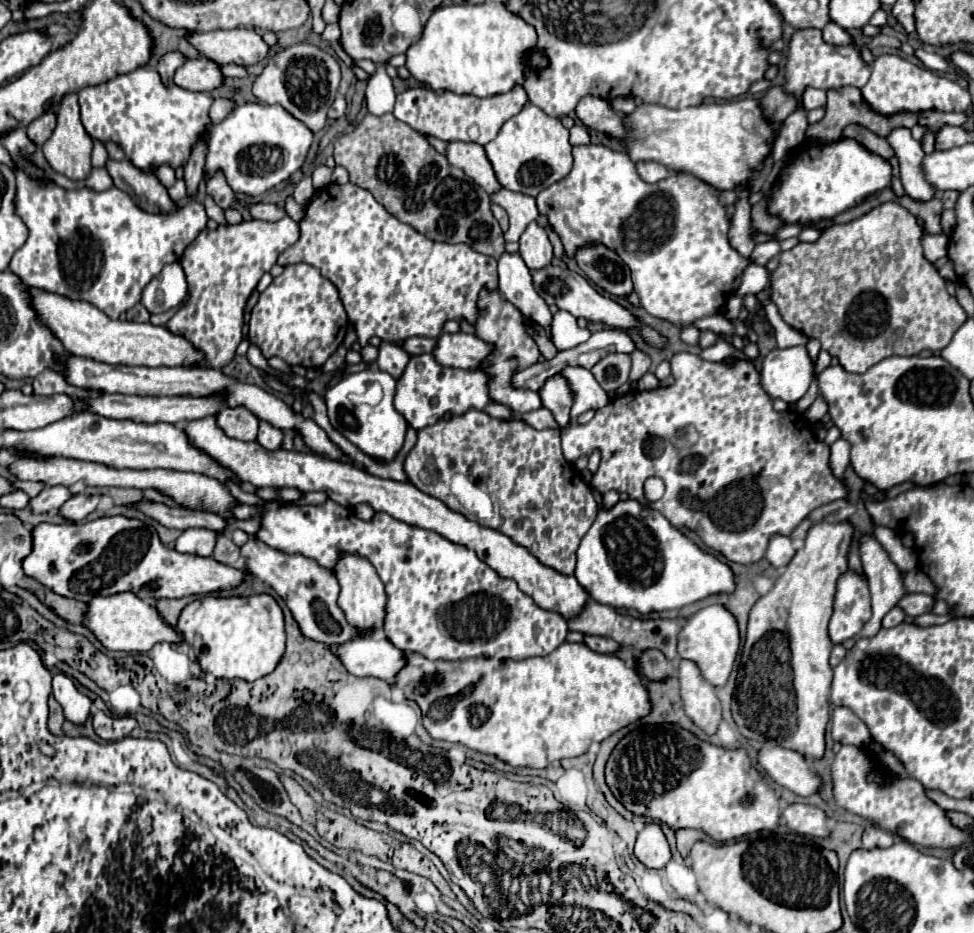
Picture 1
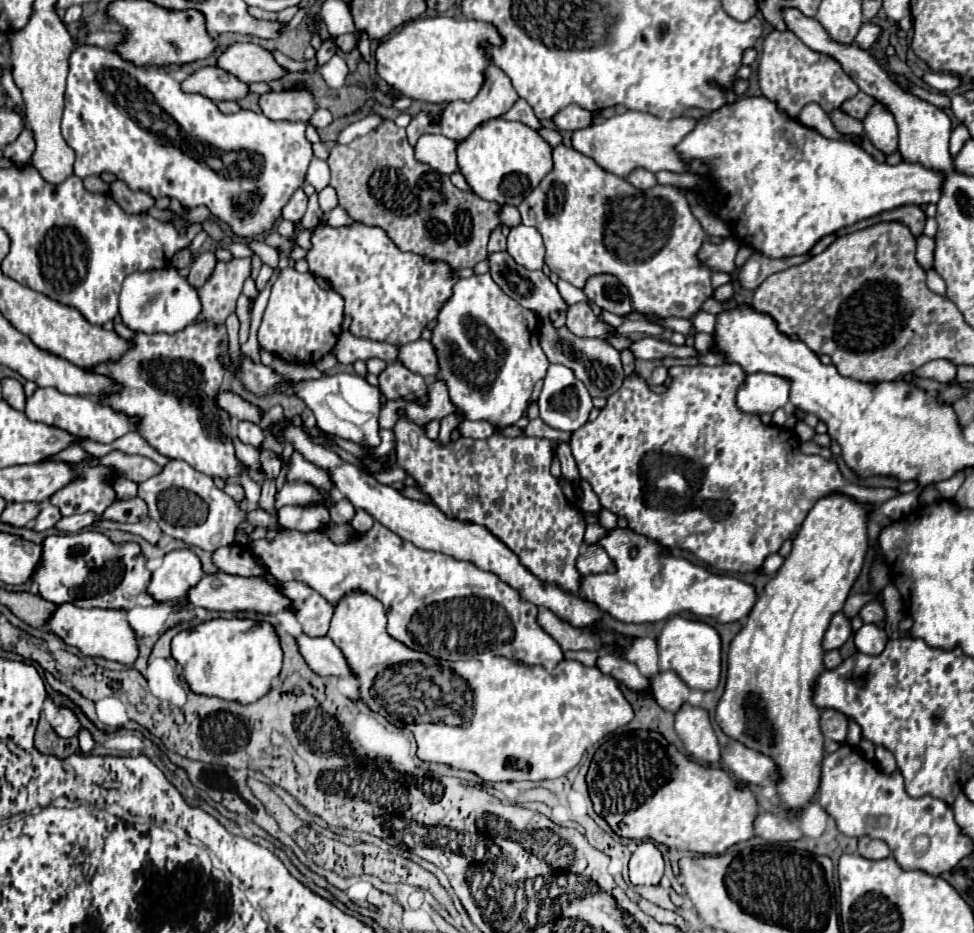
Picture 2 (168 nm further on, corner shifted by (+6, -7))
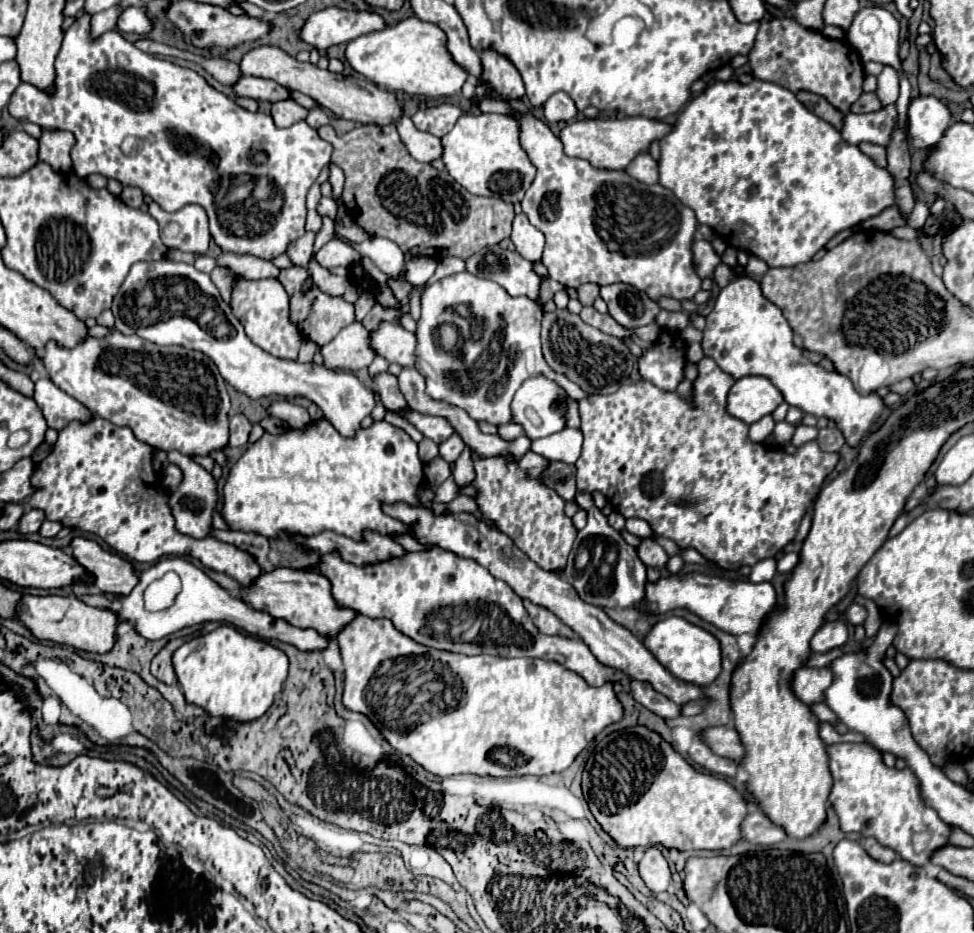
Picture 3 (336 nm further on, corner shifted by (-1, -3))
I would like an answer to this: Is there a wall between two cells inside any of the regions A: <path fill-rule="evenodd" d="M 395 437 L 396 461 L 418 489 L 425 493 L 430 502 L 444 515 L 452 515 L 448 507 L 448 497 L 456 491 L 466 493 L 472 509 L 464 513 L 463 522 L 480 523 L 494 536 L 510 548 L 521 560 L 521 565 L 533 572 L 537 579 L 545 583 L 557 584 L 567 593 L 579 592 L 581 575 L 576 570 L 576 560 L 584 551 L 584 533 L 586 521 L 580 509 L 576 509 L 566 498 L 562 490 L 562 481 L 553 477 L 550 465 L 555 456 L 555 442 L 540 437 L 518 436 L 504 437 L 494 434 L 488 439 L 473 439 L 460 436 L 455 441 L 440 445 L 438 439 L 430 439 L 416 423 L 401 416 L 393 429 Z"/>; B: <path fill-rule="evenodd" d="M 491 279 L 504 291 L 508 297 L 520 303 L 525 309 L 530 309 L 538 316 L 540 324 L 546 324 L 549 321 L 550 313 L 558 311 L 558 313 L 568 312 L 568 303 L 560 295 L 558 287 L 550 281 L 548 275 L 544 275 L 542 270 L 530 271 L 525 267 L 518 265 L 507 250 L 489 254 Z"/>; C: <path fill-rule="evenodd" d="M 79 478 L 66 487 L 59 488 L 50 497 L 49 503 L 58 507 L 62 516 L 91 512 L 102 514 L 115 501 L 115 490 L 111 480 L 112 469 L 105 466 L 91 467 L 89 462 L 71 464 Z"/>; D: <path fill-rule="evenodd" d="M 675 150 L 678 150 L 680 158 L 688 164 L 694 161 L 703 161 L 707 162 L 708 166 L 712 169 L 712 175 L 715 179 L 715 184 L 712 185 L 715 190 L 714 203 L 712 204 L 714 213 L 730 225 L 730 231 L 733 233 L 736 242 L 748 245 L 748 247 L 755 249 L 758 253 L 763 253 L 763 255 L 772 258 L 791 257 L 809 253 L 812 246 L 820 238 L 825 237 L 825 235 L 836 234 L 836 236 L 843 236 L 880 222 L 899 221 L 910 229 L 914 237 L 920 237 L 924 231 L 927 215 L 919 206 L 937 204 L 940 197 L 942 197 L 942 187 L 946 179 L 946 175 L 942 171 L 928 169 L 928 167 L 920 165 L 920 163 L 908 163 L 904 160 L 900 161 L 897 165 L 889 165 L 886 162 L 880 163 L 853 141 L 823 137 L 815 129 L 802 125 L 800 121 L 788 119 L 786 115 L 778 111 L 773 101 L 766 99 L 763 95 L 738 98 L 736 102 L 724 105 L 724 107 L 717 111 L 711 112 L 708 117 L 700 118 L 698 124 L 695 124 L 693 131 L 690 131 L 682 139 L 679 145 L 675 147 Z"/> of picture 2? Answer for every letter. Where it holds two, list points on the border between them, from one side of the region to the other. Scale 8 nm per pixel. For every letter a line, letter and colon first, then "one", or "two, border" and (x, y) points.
A: one
B: one
C: one
D: two, border (919, 205), (913, 203), (901, 204), (843, 226), (837, 229), (835, 233)

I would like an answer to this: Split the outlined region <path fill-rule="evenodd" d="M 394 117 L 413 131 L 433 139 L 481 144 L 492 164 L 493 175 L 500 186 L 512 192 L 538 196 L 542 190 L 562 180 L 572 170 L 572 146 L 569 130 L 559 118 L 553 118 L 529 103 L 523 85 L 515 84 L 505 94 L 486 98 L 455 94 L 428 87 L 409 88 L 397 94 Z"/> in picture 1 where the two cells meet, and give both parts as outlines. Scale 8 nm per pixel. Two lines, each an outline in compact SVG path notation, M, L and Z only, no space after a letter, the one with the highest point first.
M515 84L505 94L494 94L486 98L455 94L448 90L431 90L428 87L409 88L397 94L393 109L394 117L408 124L413 131L433 139L461 142L475 142L485 146L494 140L509 118L516 116L529 103L523 85Z
M532 103L524 105L516 116L504 122L496 138L488 141L483 148L497 183L506 190L528 196L538 196L572 170L573 147L569 141L569 130L559 118L548 116Z

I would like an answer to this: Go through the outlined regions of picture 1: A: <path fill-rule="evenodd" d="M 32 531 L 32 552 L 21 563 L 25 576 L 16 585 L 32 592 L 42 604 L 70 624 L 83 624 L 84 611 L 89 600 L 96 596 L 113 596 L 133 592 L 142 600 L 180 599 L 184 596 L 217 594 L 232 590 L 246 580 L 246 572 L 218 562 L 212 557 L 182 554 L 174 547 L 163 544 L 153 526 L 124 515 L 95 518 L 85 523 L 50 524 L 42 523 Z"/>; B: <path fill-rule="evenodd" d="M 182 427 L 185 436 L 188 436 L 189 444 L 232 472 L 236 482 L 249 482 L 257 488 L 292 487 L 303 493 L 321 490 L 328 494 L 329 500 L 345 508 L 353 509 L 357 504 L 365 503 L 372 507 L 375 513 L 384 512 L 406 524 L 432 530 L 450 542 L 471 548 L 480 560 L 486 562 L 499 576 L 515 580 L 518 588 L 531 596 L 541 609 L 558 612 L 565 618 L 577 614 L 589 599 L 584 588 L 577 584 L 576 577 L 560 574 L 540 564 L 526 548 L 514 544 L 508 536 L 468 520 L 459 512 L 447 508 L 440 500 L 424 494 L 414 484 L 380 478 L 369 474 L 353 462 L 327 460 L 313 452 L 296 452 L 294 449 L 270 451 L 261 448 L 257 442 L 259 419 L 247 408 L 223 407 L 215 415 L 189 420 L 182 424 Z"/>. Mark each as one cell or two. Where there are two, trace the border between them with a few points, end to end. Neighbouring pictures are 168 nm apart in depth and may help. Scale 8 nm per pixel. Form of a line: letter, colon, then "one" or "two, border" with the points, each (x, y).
A: two, border (26, 575), (37, 579), (57, 594), (86, 603)
B: two, border (215, 415), (216, 423), (230, 437), (246, 441), (256, 441)

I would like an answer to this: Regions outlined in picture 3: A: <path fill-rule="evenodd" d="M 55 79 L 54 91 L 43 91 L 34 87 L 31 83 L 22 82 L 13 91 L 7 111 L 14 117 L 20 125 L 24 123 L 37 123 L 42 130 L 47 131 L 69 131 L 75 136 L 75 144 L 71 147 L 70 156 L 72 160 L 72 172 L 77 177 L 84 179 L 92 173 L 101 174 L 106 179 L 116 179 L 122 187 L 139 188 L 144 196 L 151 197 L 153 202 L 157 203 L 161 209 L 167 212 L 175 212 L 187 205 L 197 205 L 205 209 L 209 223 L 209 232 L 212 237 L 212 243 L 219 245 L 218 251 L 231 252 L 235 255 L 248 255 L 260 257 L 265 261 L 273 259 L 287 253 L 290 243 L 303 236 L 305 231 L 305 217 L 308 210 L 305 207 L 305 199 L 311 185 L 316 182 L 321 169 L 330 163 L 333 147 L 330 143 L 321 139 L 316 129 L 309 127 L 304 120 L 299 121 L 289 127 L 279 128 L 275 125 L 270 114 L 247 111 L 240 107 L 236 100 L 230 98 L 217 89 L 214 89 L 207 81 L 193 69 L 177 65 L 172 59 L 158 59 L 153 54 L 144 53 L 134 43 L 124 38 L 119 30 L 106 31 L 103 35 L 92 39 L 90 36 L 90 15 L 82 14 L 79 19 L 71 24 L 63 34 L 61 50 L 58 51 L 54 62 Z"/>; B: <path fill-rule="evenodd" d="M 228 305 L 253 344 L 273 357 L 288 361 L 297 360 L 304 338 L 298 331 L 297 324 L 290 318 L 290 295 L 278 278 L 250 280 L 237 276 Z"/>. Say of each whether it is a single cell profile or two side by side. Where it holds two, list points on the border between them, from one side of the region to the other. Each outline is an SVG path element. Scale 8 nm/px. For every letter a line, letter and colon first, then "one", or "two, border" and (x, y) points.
A: one
B: one

